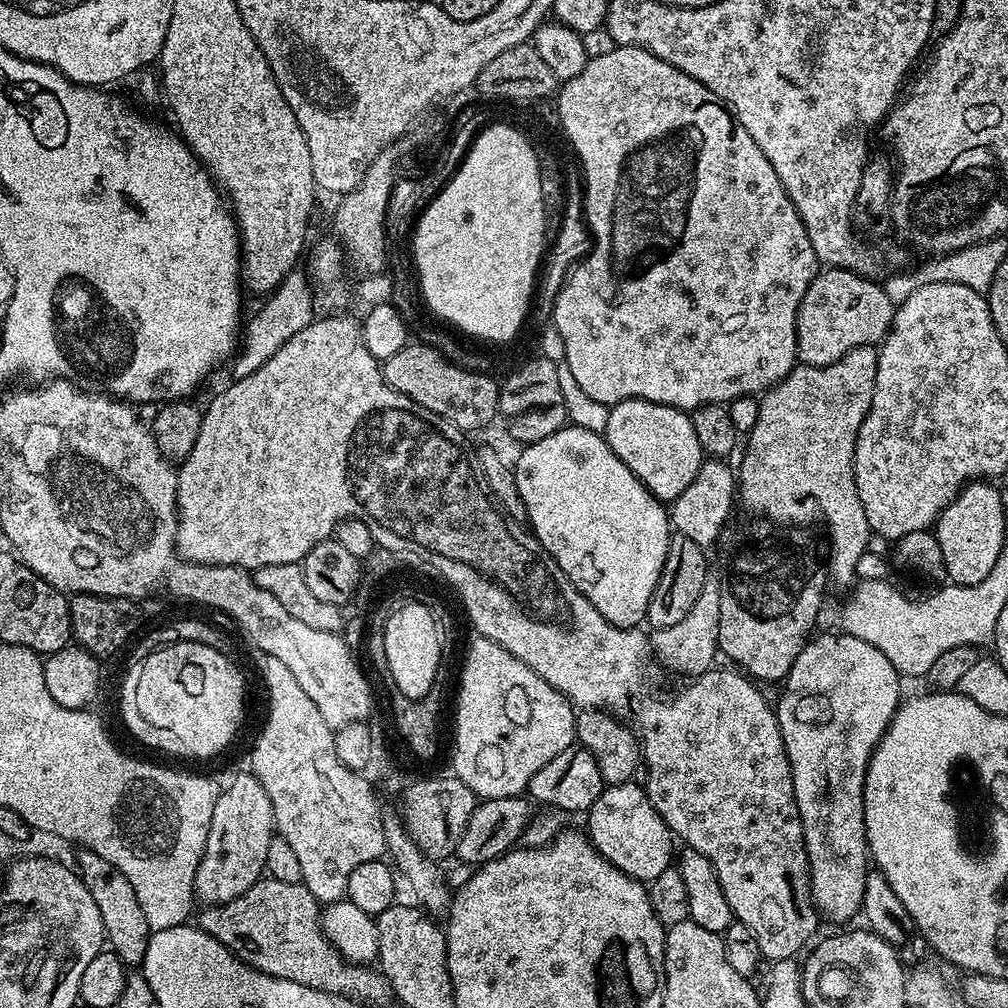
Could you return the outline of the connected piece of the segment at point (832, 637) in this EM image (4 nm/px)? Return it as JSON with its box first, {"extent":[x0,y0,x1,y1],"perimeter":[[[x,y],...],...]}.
{"extent":[776,632,901,924],"perimeter":[[[841,632],[818,634],[809,639],[795,659],[790,674],[784,679],[784,690],[776,701],[776,720],[794,778],[798,814],[802,818],[812,903],[823,919],[825,916],[836,924],[850,919],[855,912],[857,915],[864,907],[866,878],[870,871],[864,821],[864,783],[872,752],[901,703],[900,683],[899,672],[877,647]]]}

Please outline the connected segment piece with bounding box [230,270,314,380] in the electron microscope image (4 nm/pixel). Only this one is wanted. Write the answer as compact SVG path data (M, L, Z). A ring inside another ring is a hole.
M294 270L281 282L279 288L267 297L268 300L252 317L247 317L242 328L242 347L231 357L232 376L237 380L246 378L258 370L277 352L298 330L310 326L314 319L314 288L309 277L300 270Z

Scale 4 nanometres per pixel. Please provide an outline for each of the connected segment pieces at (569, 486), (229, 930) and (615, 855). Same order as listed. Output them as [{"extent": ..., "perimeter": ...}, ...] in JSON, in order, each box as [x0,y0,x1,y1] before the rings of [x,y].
[{"extent":[514,426,670,628],"perimeter":[[[565,426],[554,434],[521,447],[519,450],[521,451],[520,457],[517,458],[516,462],[514,461],[514,471],[517,478],[518,494],[521,495],[528,515],[527,523],[536,531],[537,541],[535,540],[535,543],[547,555],[552,556],[554,562],[558,562],[558,566],[562,566],[566,578],[570,578],[572,585],[590,601],[594,610],[598,610],[598,614],[602,614],[602,618],[606,618],[606,622],[619,628],[636,628],[640,626],[640,623],[643,625],[648,614],[648,603],[654,594],[654,586],[658,586],[658,578],[662,574],[662,566],[666,562],[666,550],[670,539],[669,509],[657,500],[654,494],[650,494],[650,490],[646,490],[644,483],[620,461],[618,454],[614,454],[614,450],[610,450],[610,446],[599,432],[582,430],[575,426]]]},{"extent":[198,878,393,1006],"perimeter":[[[261,878],[246,890],[246,894],[238,894],[225,904],[213,904],[203,909],[198,920],[198,927],[210,934],[222,946],[226,946],[243,964],[257,968],[262,974],[274,978],[286,978],[290,982],[298,982],[302,986],[310,986],[319,992],[350,996],[362,1006],[368,1004],[384,1004],[393,999],[392,988],[384,973],[372,966],[350,963],[341,952],[326,938],[320,925],[322,905],[310,894],[304,883],[278,882],[271,878]]]},{"extent":[586,782,674,882],"perimeter":[[[636,782],[610,784],[586,813],[586,835],[592,845],[618,870],[641,882],[651,882],[662,870],[673,867],[674,837],[668,824],[654,810],[647,791]]]}]

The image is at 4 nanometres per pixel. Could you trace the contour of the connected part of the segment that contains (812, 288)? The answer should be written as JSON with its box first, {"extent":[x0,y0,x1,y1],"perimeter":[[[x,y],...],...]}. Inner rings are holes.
{"extent":[796,266,896,366],"perimeter":[[[831,266],[825,267],[823,270],[817,271],[816,277],[810,282],[810,286],[806,290],[806,294],[802,298],[802,302],[798,306],[796,311],[796,355],[799,363],[801,364],[813,364],[814,366],[826,366],[827,364],[833,364],[842,359],[846,353],[850,350],[854,350],[858,346],[863,344],[870,344],[873,346],[879,345],[883,341],[884,337],[888,335],[888,331],[892,328],[892,319],[896,313],[896,304],[886,294],[883,283],[877,282],[875,284],[872,278],[859,272],[852,271],[851,268],[834,268]]]}

